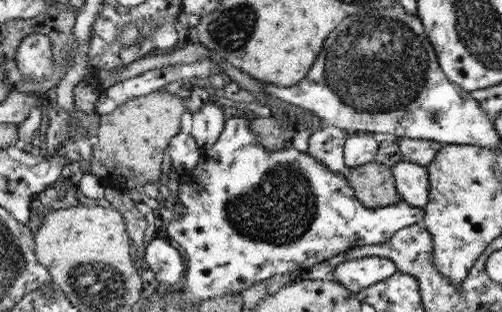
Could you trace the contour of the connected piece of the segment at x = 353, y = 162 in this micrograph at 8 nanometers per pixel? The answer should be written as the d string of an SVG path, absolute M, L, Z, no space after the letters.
M352 132L345 141L344 163L349 168L361 167L371 163L379 148L378 139L371 132Z

